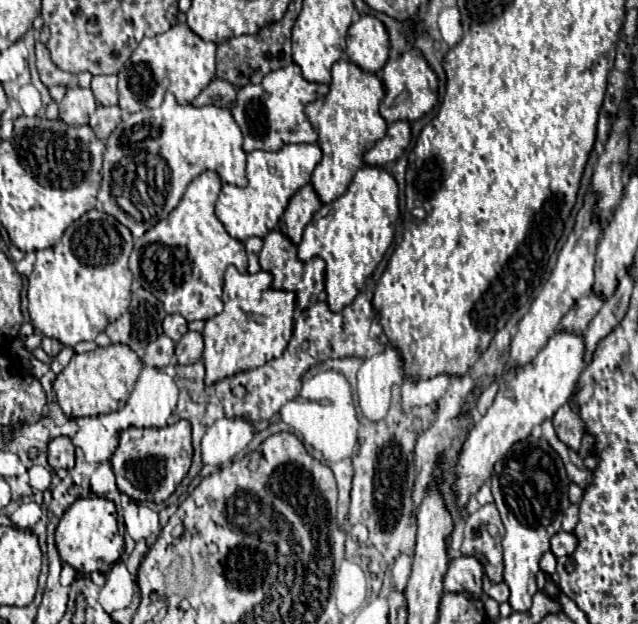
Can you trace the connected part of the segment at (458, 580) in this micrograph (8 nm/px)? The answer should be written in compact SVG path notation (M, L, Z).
M460 556L452 560L446 580L446 592L460 592L468 590L474 596L482 594L482 564L474 556Z

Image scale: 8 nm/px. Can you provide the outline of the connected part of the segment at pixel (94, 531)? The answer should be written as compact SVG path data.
M94 496L78 498L68 506L56 528L56 546L62 562L76 568L80 574L90 574L100 570L104 564L114 564L124 552L124 538L118 532L116 524L116 506L114 502Z

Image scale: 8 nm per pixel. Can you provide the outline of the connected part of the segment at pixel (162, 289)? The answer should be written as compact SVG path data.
M204 172L198 178L190 182L186 188L186 194L182 202L170 212L166 220L160 220L154 228L150 228L140 240L134 242L132 254L130 254L130 272L134 274L134 280L142 284L148 292L152 292L162 304L168 314L180 314L186 322L192 320L208 320L222 312L222 282L224 282L224 270L234 264L238 272L246 272L246 252L244 244L236 238L232 238L222 222L214 214L214 204L220 194L220 178L216 172Z

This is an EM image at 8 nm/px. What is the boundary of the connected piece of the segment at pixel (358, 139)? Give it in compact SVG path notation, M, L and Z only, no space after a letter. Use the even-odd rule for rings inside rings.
M338 60L332 66L332 84L328 96L306 106L306 118L318 132L318 146L322 148L322 160L312 172L310 184L316 190L322 204L330 204L340 198L358 168L362 168L364 154L384 136L388 124L380 116L380 102L384 88L378 76L362 72L348 60ZM330 122L330 124L328 124Z

